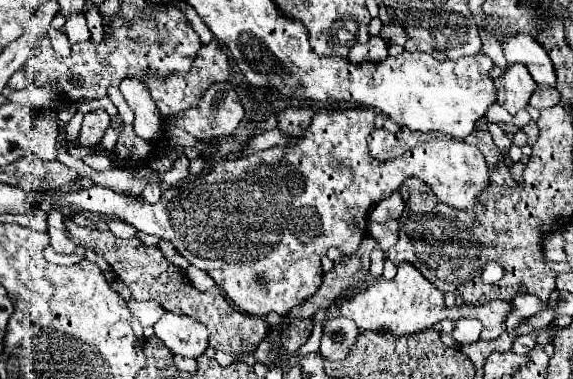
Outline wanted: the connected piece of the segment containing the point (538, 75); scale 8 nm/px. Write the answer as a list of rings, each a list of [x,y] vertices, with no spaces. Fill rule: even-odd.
[[[517,33],[503,37],[503,53],[509,65],[525,65],[537,85],[555,87],[555,69],[551,67],[551,59],[547,59],[547,53],[531,35]]]

